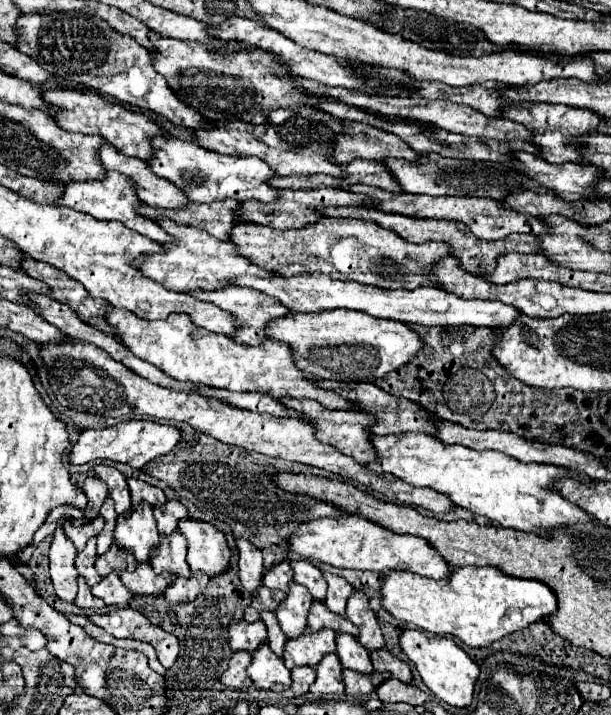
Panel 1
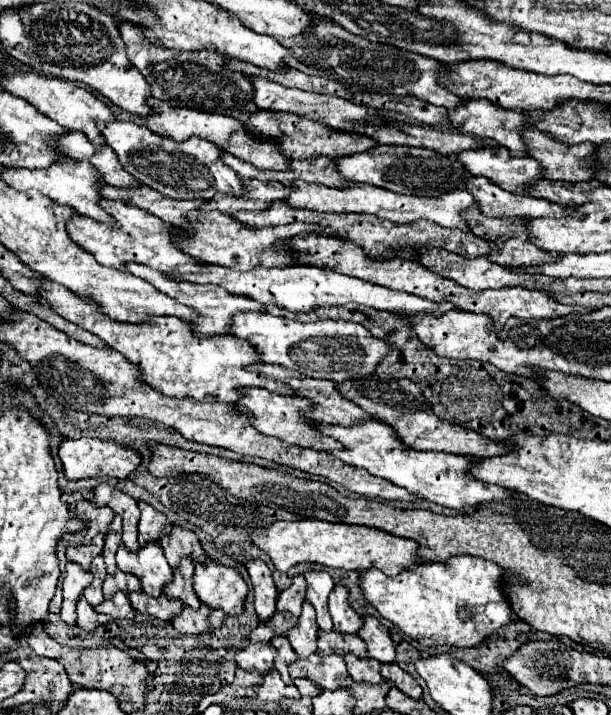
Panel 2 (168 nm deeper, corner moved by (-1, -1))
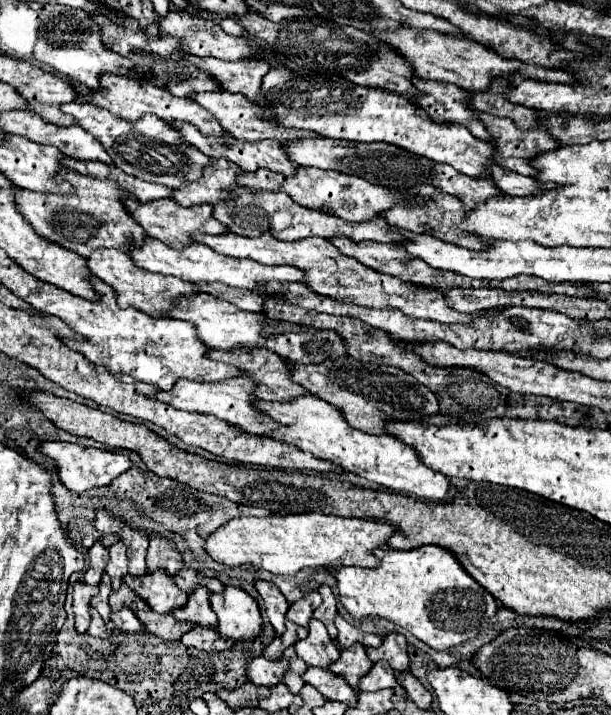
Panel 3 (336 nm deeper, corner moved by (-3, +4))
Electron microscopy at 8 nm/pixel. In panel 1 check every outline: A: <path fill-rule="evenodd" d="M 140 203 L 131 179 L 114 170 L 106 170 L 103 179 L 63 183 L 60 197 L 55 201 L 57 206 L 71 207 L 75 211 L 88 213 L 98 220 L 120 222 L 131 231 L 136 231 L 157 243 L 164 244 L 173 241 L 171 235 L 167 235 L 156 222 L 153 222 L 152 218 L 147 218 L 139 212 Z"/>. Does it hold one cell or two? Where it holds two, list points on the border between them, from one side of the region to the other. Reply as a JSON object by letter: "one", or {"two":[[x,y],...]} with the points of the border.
{"A":"one"}

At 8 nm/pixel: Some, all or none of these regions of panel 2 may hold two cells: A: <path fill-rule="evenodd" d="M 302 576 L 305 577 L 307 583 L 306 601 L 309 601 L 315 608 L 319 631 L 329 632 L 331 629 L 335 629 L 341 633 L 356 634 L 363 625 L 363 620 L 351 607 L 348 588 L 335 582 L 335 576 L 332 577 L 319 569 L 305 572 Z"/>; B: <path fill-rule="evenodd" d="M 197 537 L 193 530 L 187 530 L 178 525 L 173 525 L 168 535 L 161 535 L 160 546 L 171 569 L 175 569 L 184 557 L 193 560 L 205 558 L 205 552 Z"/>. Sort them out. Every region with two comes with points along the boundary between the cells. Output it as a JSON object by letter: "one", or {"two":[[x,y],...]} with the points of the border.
{"A":{"two":[[335,582],[327,597],[327,609],[333,628]]},"B":"one"}

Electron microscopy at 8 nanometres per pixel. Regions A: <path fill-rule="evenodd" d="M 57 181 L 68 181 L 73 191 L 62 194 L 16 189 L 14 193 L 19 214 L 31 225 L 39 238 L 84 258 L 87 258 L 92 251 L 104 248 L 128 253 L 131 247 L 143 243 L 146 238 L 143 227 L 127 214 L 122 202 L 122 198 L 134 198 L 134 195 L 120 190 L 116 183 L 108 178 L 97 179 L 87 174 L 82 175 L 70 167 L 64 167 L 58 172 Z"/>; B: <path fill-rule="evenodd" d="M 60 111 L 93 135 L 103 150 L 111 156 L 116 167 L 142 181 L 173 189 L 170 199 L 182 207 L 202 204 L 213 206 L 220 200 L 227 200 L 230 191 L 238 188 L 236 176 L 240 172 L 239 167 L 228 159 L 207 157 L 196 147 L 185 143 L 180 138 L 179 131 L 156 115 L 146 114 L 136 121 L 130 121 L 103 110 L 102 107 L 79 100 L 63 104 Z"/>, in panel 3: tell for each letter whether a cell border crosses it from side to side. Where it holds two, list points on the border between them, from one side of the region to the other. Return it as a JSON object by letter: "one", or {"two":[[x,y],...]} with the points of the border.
{"A":"one","B":{"two":[[211,159],[202,169],[198,178],[184,181],[173,190]]}}

